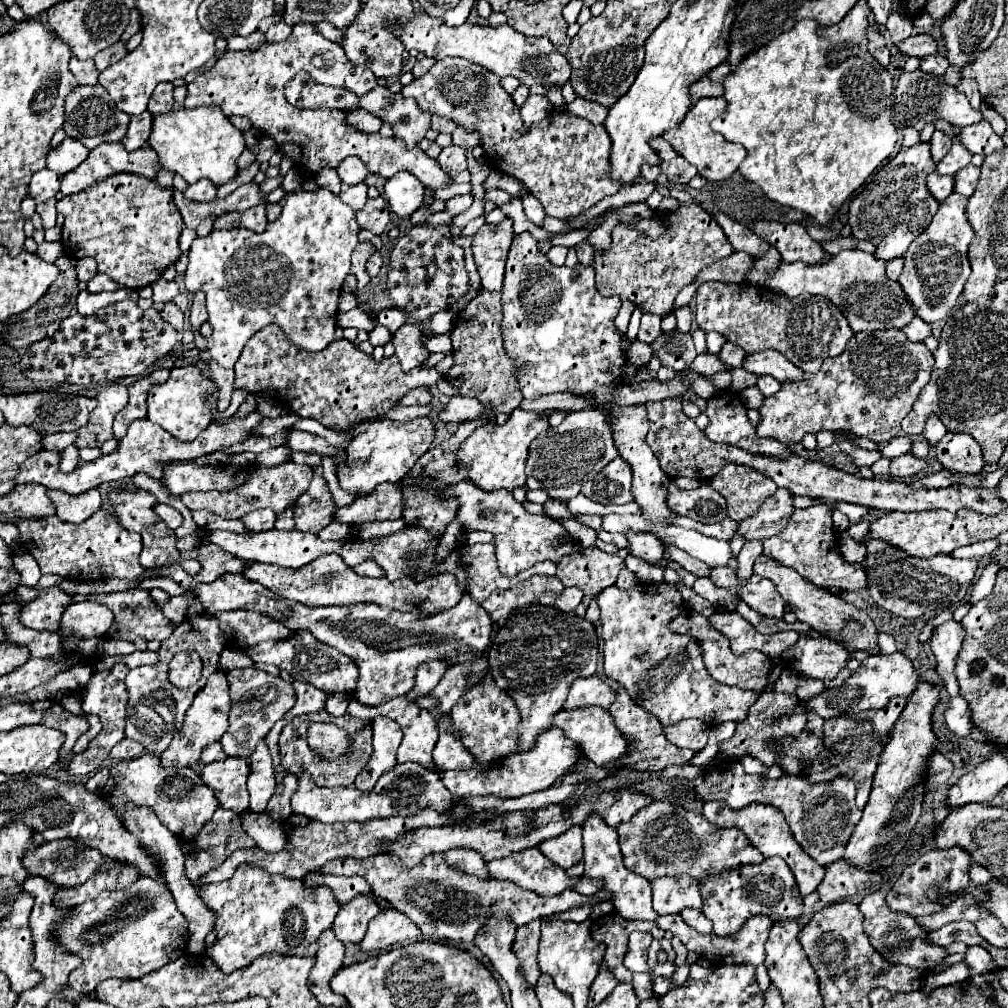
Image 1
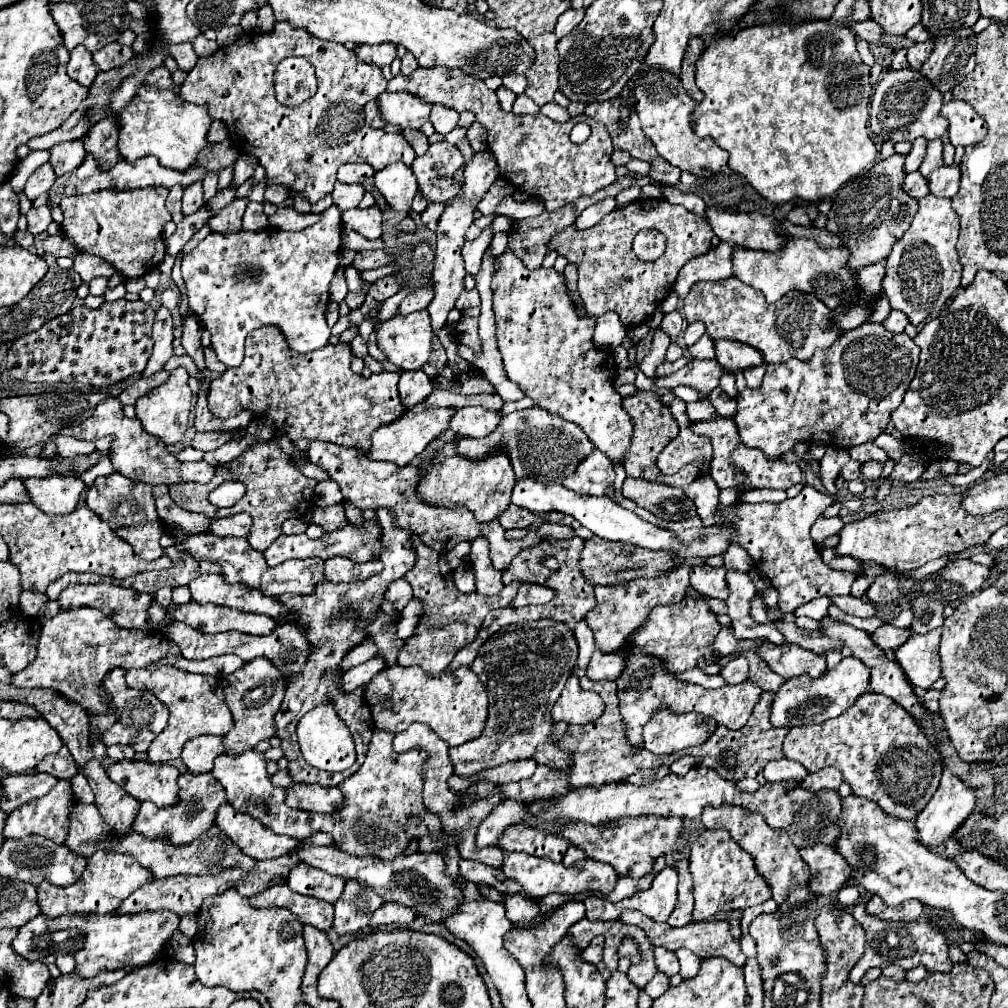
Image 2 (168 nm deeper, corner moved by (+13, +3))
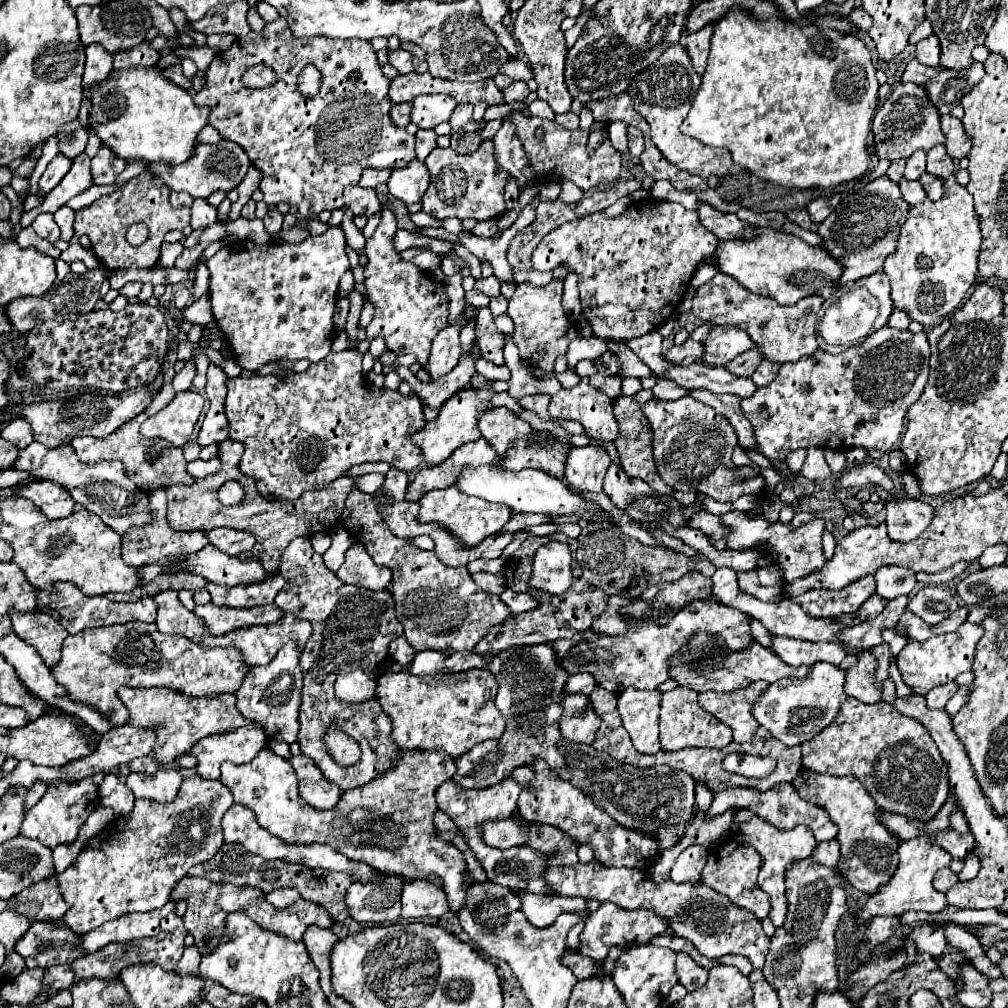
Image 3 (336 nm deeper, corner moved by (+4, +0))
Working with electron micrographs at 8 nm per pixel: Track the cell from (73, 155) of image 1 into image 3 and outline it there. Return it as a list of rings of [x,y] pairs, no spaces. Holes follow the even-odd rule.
[[[82,152],[78,154],[76,158],[72,158],[72,168],[70,172],[62,178],[62,182],[52,190],[48,192],[48,196],[44,198],[40,210],[42,212],[54,212],[58,210],[62,204],[66,204],[72,196],[84,192],[86,188],[92,186],[92,180],[90,180],[90,158]]]

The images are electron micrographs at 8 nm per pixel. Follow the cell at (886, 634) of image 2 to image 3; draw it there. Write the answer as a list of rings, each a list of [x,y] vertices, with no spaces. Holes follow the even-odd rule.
[[[882,642],[882,644],[874,646],[872,652],[878,658],[878,680],[890,678],[890,674],[888,674],[888,666],[890,666],[890,646]]]

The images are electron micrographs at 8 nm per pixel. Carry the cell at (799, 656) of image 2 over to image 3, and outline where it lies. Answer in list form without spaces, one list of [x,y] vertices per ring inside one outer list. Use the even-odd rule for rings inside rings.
[[[696,634],[688,646],[682,648],[682,652],[678,652],[678,656],[674,656],[670,660],[670,676],[686,688],[692,688],[696,692],[732,692],[738,688],[746,688],[748,684],[756,682],[756,680],[764,680],[764,682],[776,682],[780,678],[800,678],[806,676],[810,672],[810,666],[798,666],[798,668],[790,668],[786,662],[782,662],[778,658],[778,654],[758,642],[750,644],[748,648],[740,650],[740,652],[730,652],[724,644],[722,638],[712,638],[708,634]]]

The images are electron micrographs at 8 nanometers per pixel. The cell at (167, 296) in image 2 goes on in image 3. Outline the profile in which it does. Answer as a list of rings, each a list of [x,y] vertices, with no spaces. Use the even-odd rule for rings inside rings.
[[[180,286],[180,288],[176,288],[176,292],[174,292],[174,306],[176,306],[178,310],[182,310],[182,308],[186,308],[186,306],[190,304],[190,298],[192,298],[190,290],[188,290],[186,286]]]

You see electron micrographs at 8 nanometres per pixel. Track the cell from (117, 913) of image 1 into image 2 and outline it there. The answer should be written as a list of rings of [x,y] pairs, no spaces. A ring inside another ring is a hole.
[[[169,911],[137,913],[133,917],[57,917],[57,921],[37,915],[33,921],[25,923],[17,937],[13,939],[13,949],[27,961],[39,961],[49,955],[69,953],[75,957],[75,973],[79,977],[95,977],[105,969],[125,969],[141,967],[155,961],[179,927],[179,915]]]

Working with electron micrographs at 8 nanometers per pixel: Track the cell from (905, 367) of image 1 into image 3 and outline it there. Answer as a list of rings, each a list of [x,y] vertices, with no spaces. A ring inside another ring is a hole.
[[[884,326],[884,328],[876,330],[874,334],[870,334],[868,340],[864,340],[862,344],[858,344],[858,346],[854,346],[854,348],[848,348],[846,352],[842,352],[842,354],[838,354],[838,356],[832,356],[832,354],[828,354],[828,352],[824,352],[824,350],[818,350],[814,356],[808,356],[808,358],[800,358],[800,360],[796,360],[796,362],[786,362],[786,364],[782,364],[782,368],[780,368],[780,372],[778,372],[778,376],[774,378],[772,384],[768,384],[768,386],[764,386],[764,388],[758,388],[750,398],[744,398],[744,400],[742,400],[742,412],[746,412],[746,418],[750,420],[750,424],[752,424],[752,428],[754,428],[754,438],[758,440],[758,452],[760,452],[762,456],[766,456],[768,460],[778,462],[778,460],[784,460],[784,458],[786,458],[790,452],[794,452],[796,448],[812,448],[812,446],[816,446],[816,448],[844,450],[844,452],[850,450],[850,448],[856,448],[856,446],[862,446],[862,448],[866,448],[866,450],[876,448],[876,450],[880,450],[880,452],[892,450],[892,446],[894,446],[894,444],[900,440],[900,436],[902,436],[906,410],[910,408],[910,404],[914,404],[914,402],[920,398],[920,394],[922,394],[922,390],[924,390],[924,386],[926,386],[928,360],[930,360],[930,346],[928,346],[926,334],[922,334],[922,332],[920,332],[920,334],[912,334],[912,332],[908,332],[908,330],[902,332],[902,330],[894,330],[894,328],[890,328],[890,326]],[[888,384],[892,384],[890,392],[888,392],[888,394],[882,394],[882,390],[886,390],[884,386],[888,386]]]

